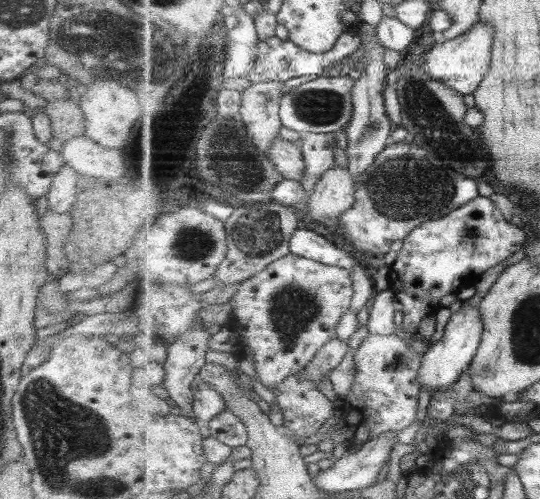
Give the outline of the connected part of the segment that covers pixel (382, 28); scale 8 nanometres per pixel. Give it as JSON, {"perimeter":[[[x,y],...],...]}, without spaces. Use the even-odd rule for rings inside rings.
{"perimeter":[[[384,17],[384,20],[378,25],[378,38],[384,48],[405,56],[418,40],[419,34],[397,18]]]}

